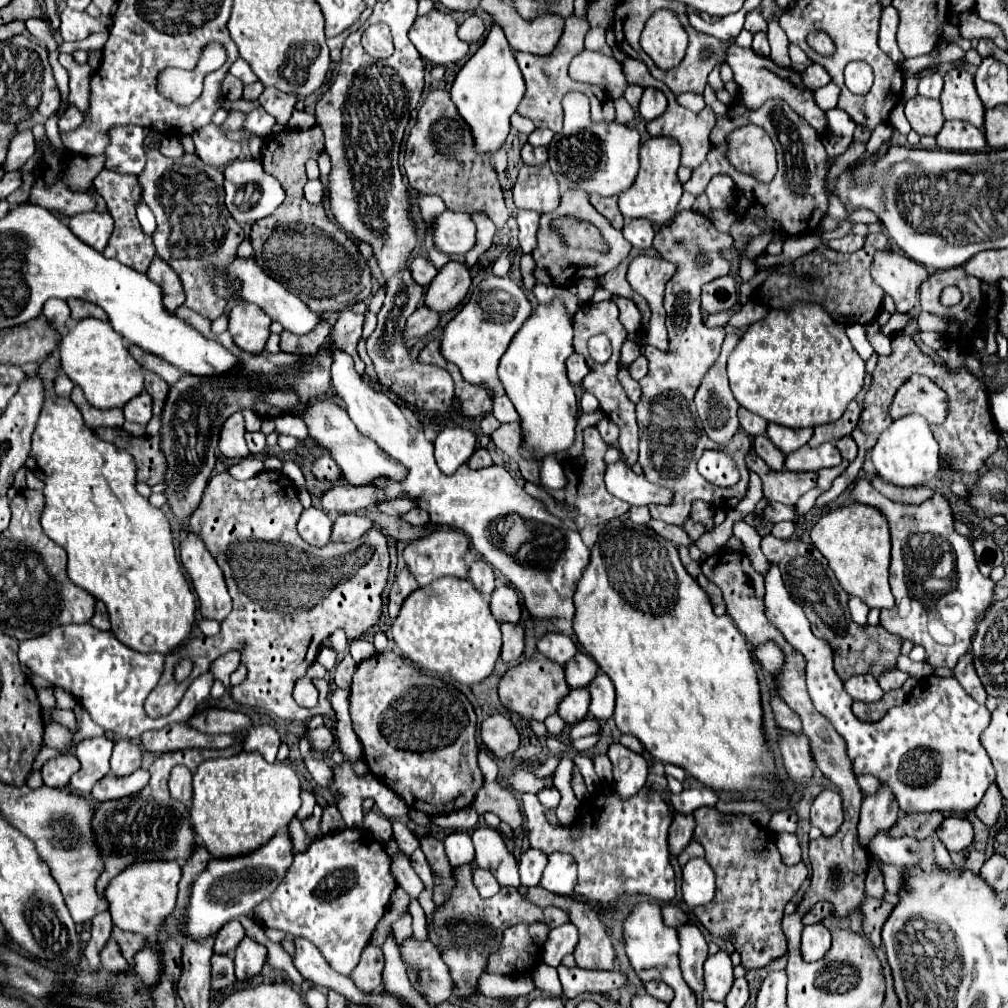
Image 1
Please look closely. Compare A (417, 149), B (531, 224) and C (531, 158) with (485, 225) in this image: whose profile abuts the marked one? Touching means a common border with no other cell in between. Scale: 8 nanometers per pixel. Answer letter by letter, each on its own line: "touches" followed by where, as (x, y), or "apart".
A: touches (488, 216)
B: apart
C: apart

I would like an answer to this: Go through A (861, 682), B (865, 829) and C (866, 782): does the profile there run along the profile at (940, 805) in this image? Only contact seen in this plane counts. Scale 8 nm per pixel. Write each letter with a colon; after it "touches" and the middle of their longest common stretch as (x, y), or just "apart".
A: touches (847, 692)
B: touches (893, 795)
C: touches (872, 776)

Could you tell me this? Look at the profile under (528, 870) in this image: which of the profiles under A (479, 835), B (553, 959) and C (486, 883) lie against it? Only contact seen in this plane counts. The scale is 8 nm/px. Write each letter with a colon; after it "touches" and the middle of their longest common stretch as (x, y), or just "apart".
A: touches (519, 875)
B: apart
C: apart

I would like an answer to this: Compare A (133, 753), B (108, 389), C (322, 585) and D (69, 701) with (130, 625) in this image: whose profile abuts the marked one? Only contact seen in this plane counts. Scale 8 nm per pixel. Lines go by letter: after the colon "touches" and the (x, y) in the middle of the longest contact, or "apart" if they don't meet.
A: apart
B: touches (59, 360)
C: touches (177, 648)
D: apart

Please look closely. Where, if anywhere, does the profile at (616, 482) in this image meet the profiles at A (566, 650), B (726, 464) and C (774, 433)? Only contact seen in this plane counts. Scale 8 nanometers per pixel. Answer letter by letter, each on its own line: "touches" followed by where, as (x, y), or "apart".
A: apart
B: apart
C: apart

